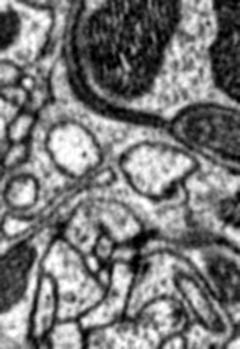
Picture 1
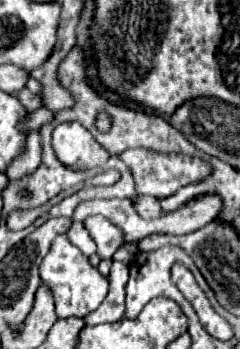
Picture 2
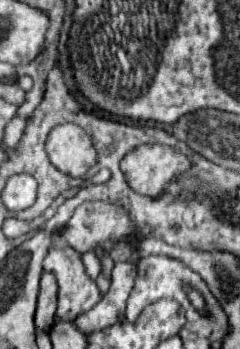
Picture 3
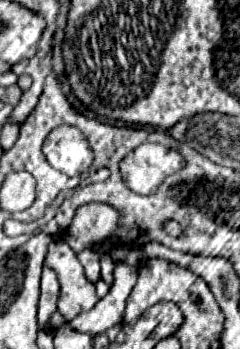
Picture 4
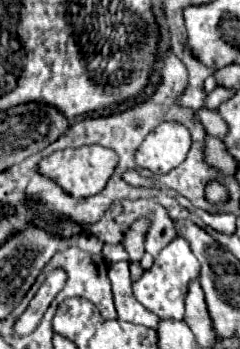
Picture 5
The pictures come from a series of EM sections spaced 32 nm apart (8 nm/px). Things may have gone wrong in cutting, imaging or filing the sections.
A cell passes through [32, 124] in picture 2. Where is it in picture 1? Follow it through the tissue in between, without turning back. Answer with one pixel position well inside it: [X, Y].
[19, 129]

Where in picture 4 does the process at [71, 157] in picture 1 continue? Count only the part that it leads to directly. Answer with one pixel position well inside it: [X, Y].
[65, 149]

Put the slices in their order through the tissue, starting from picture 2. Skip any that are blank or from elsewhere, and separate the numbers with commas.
2, 5, 1, 3, 4

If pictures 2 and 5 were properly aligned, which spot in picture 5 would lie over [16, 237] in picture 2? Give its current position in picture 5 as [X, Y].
[223, 237]

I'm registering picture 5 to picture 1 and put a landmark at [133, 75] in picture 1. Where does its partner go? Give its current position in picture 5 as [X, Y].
[106, 75]

